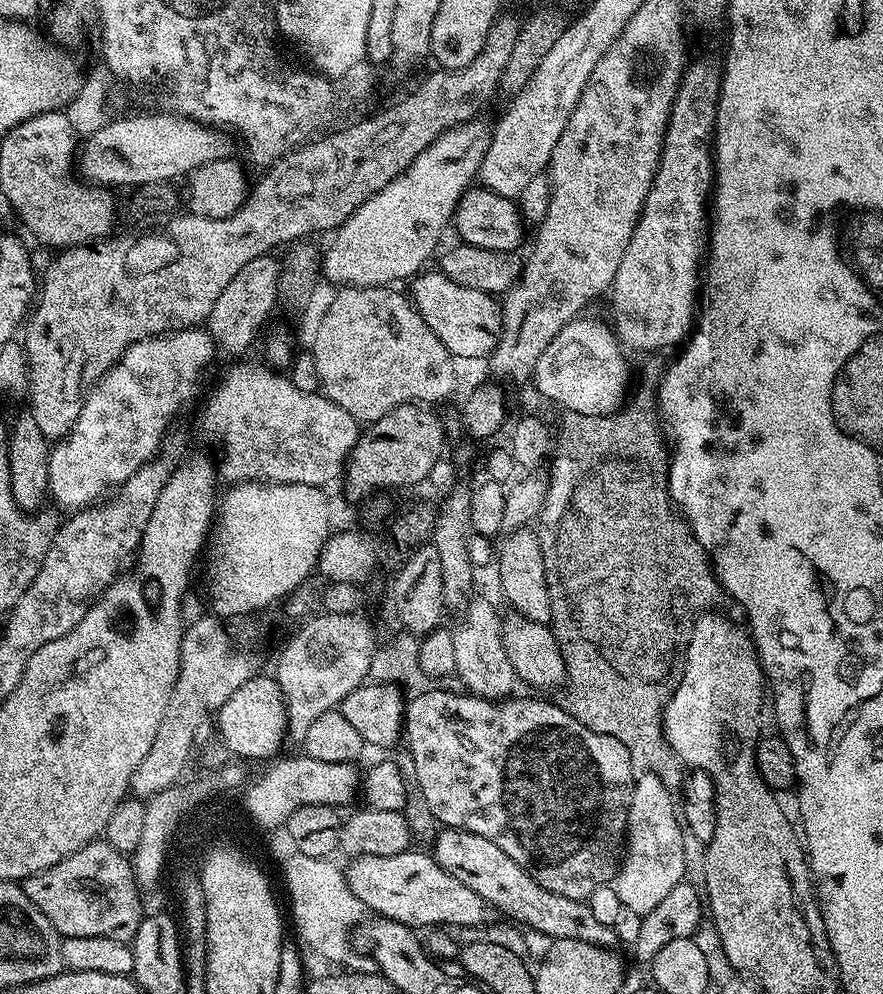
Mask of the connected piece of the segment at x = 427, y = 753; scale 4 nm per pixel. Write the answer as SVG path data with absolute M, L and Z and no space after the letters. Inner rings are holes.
M436 688L433 692L420 692L416 697L407 701L404 709L403 739L408 739L406 751L414 758L416 781L420 787L422 798L426 798L426 806L434 814L434 818L444 828L464 828L474 834L482 834L482 838L490 838L494 846L502 846L522 870L534 878L546 890L554 894L562 894L566 898L587 901L591 892L598 886L612 884L622 859L622 849L626 844L628 831L628 807L632 801L632 772L633 753L622 746L619 736L607 736L590 730L581 720L577 720L567 707L559 708L548 700L531 700L528 696L517 695L515 698L503 700L484 700L481 696L473 696L467 691L447 692L444 688Z

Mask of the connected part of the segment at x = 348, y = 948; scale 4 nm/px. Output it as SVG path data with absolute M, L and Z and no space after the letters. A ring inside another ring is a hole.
M297 854L283 865L284 880L288 883L288 896L292 899L292 920L296 923L301 938L322 959L333 960L334 963L340 964L336 966L347 966L352 970L360 970L365 967L365 964L363 958L356 956L355 950L352 949L352 931L355 930L356 923L363 916L366 916L366 909L363 902L354 894L354 890L350 890L345 869L343 867L339 868L334 861L335 859L332 858Z

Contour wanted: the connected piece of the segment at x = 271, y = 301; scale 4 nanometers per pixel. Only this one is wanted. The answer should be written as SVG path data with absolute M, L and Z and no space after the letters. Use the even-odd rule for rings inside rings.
M269 254L254 258L254 262L246 262L234 278L230 278L230 283L226 290L222 290L222 295L218 297L218 302L214 302L214 310L210 310L206 321L206 330L212 335L221 349L228 352L244 352L252 344L252 339L260 332L260 327L268 320L268 315L278 304L276 287L280 281L281 265L277 257Z

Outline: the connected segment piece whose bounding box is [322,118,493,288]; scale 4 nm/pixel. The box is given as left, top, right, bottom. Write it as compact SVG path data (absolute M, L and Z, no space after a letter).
M480 119L467 120L443 132L434 142L430 142L430 146L426 146L426 150L422 150L422 154L418 154L418 158L414 158L414 162L410 162L410 166L406 166L406 170L402 170L402 174L398 174L398 178L362 202L362 206L358 206L358 210L354 210L354 214L350 214L350 218L346 218L346 222L335 229L331 237L332 245L328 249L325 247L322 252L322 276L325 281L328 279L335 286L382 288L395 285L395 280L407 281L415 277L427 265L424 263L431 258L432 251L433 256L437 251L436 243L440 235L447 228L449 231L460 199L477 179L483 156L491 144L493 129Z

